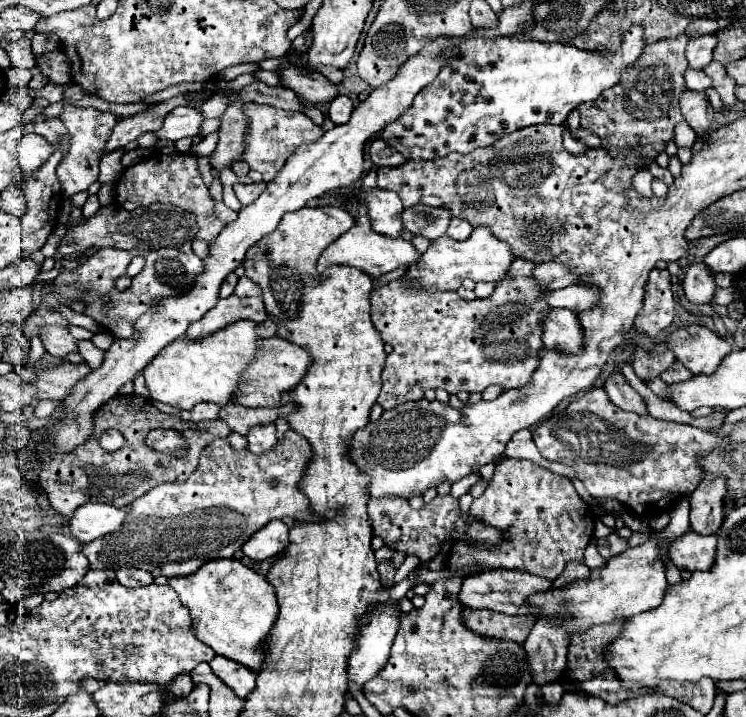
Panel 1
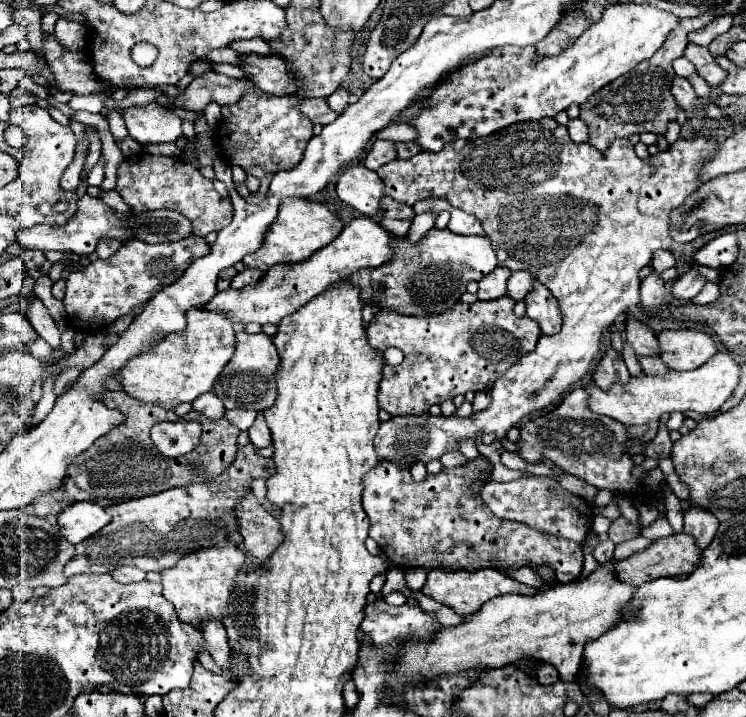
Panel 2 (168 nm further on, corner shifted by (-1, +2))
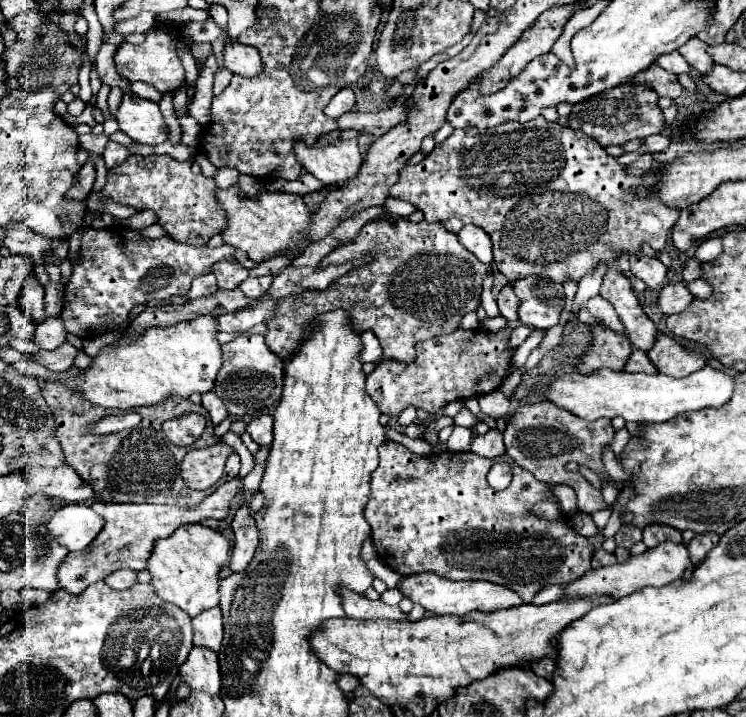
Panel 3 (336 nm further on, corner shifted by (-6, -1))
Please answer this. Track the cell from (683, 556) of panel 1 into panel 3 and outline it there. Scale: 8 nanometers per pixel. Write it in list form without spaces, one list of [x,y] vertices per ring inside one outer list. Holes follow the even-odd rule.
[[[662,542],[654,548],[648,548],[644,554],[640,556],[630,556],[630,560],[622,562],[622,564],[614,564],[614,566],[606,566],[606,568],[598,568],[598,570],[588,570],[580,580],[568,584],[564,596],[592,596],[592,594],[608,594],[618,598],[624,598],[632,592],[638,592],[640,588],[646,586],[662,586],[668,584],[672,580],[682,578],[684,570],[692,566],[688,548],[684,544],[674,544],[674,542]]]

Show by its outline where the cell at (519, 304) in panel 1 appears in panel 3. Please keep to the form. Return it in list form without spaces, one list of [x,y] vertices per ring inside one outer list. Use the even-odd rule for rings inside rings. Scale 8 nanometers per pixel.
[[[458,326],[446,336],[422,340],[416,344],[416,358],[410,364],[398,360],[378,362],[366,376],[366,390],[378,404],[380,412],[390,418],[398,418],[408,406],[436,414],[450,402],[494,392],[512,368],[514,348],[510,348],[510,332],[510,326],[504,326],[496,334],[480,328],[466,330]]]

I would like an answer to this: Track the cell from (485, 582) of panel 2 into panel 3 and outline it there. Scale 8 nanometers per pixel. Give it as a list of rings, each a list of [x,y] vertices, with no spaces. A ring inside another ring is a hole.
[[[424,572],[424,574],[412,574],[412,576],[404,576],[398,584],[400,592],[404,596],[408,596],[412,602],[422,604],[428,612],[432,614],[454,614],[454,616],[464,616],[472,610],[480,610],[480,612],[494,612],[496,608],[512,608],[512,606],[520,606],[522,600],[520,596],[500,584],[494,582],[486,582],[486,580],[468,580],[468,582],[454,582],[448,578],[442,578],[434,572]]]

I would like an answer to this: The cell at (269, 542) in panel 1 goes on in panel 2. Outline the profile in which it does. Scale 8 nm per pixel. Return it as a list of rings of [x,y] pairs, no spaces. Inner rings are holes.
[[[251,489],[235,505],[239,533],[243,535],[243,547],[249,555],[265,561],[283,541],[283,533],[273,515],[269,515],[257,501]]]

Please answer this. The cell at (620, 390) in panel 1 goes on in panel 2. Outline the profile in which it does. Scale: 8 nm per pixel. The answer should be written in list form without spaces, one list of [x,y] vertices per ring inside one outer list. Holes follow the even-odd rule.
[[[607,349],[601,363],[597,365],[597,369],[593,371],[593,381],[601,387],[601,389],[609,389],[611,383],[615,381],[629,381],[629,373],[627,367],[623,365],[623,357],[615,351],[615,349]]]

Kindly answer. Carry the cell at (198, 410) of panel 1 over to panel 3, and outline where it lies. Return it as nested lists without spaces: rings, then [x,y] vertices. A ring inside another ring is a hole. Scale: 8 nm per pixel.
[[[206,392],[206,394],[202,396],[202,406],[208,410],[210,420],[212,420],[214,426],[218,426],[218,424],[228,416],[226,406],[222,404],[222,400],[220,400],[214,392]]]

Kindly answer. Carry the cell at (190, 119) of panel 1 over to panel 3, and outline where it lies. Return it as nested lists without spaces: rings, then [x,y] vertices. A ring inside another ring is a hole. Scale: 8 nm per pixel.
[[[116,78],[114,86],[122,88],[122,104],[116,114],[118,126],[138,144],[162,144],[168,140],[166,122],[156,102],[138,98],[130,92],[130,84],[124,78]]]

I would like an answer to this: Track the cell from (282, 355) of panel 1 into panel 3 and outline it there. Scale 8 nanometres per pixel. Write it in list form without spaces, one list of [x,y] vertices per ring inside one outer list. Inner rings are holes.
[[[244,334],[224,344],[224,364],[216,378],[214,392],[224,402],[232,418],[254,418],[262,414],[274,414],[282,396],[284,363],[264,342],[260,334]]]

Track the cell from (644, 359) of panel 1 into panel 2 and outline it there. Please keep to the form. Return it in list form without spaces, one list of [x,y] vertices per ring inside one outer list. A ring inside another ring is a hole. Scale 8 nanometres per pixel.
[[[627,317],[627,325],[625,325],[625,335],[627,335],[627,343],[635,349],[637,355],[659,355],[659,343],[655,333],[641,321]]]

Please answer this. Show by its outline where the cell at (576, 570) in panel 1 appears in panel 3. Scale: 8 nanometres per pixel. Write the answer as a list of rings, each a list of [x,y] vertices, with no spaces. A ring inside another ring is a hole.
[[[384,442],[380,448],[380,464],[372,472],[370,498],[364,516],[372,528],[372,542],[376,554],[400,576],[436,572],[450,580],[488,580],[504,584],[518,592],[526,604],[532,602],[534,592],[550,584],[570,584],[590,570],[592,544],[566,522],[544,522],[528,512],[536,500],[552,496],[544,482],[538,482],[530,472],[524,472],[506,454],[494,460],[472,452],[442,452],[418,456],[396,442]],[[496,462],[508,462],[512,468],[512,482],[506,490],[492,490],[486,482],[488,470]]]

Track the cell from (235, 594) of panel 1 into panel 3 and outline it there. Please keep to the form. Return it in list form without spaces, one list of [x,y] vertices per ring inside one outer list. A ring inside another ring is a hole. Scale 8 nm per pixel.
[[[186,524],[172,536],[158,540],[148,560],[148,572],[152,574],[152,586],[166,600],[196,618],[200,612],[218,606],[220,602],[220,570],[228,564],[228,540],[202,524]]]

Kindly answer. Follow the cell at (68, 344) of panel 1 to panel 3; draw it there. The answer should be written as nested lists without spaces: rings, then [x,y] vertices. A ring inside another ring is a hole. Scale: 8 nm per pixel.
[[[28,276],[28,280],[24,282],[24,288],[20,292],[18,298],[20,306],[24,308],[24,312],[34,320],[34,322],[44,322],[46,320],[46,310],[44,310],[44,288],[40,286],[40,282],[36,280],[36,276]]]

